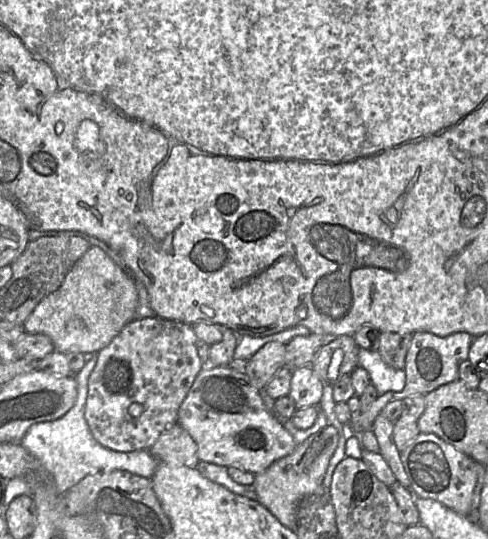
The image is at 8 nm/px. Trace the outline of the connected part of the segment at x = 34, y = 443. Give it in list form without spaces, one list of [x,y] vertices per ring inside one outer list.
[[[98,352],[91,358],[86,358],[82,369],[73,374],[77,383],[77,398],[72,408],[58,419],[33,424],[20,442],[53,474],[60,493],[76,485],[84,477],[99,472],[124,470],[151,479],[159,463],[148,450],[119,452],[102,446],[92,436],[84,413],[88,378],[96,364],[97,354]]]

